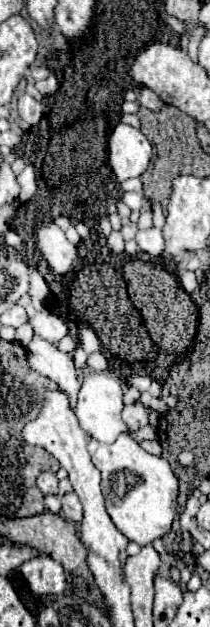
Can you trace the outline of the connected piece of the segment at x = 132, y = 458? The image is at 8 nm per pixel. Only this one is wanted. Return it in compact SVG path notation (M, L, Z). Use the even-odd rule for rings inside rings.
M119 434L119 438L111 444L97 442L89 438L89 454L93 464L101 470L101 490L105 496L107 512L117 526L117 530L131 542L139 546L147 546L153 540L169 534L175 510L177 510L177 494L179 482L173 474L169 462L161 456L153 456L145 452L131 436Z

